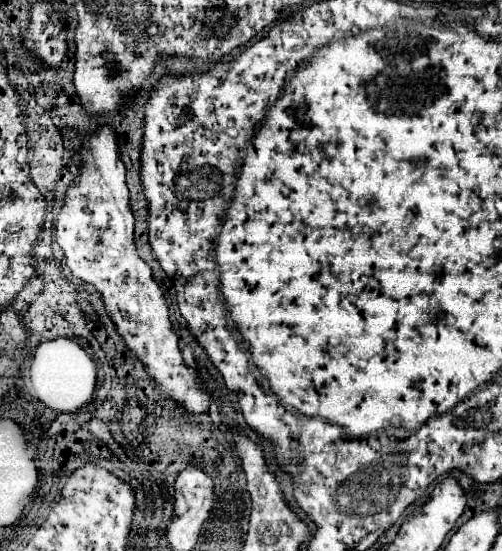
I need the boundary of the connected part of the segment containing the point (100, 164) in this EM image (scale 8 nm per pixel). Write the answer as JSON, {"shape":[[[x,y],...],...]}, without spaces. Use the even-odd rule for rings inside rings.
{"shape":[[[99,129],[87,141],[83,169],[65,195],[65,207],[57,221],[57,243],[75,277],[93,283],[103,295],[105,309],[117,325],[127,347],[143,361],[163,397],[183,405],[185,413],[207,413],[209,399],[199,391],[185,367],[179,339],[169,319],[169,305],[155,283],[151,269],[139,259],[133,243],[133,213],[125,185],[125,167],[111,129]]]}

